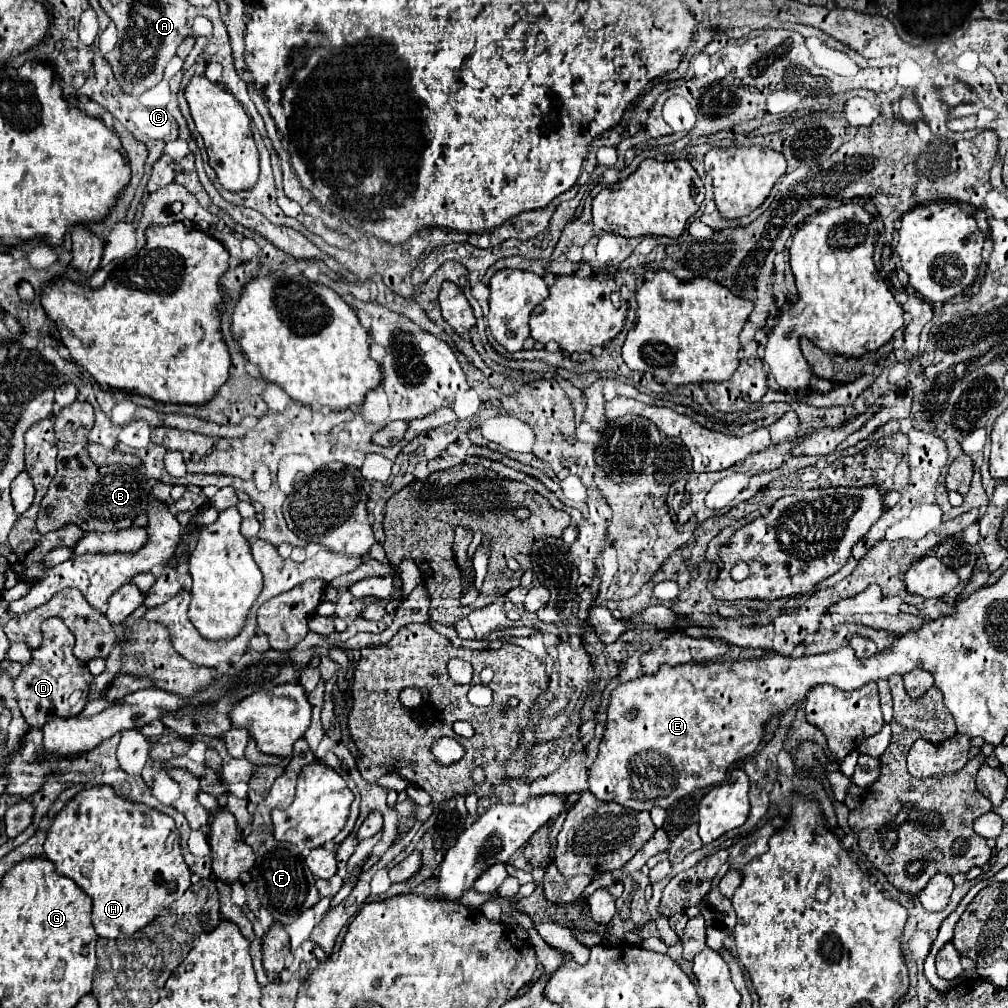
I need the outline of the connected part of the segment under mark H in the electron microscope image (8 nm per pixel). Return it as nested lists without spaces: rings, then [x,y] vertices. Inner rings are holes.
[[[108,785],[84,789],[56,815],[44,843],[44,855],[54,863],[60,875],[72,879],[92,897],[92,923],[98,937],[116,939],[136,933],[152,923],[162,909],[170,907],[190,887],[190,869],[178,845],[174,819],[142,803],[118,797]]]

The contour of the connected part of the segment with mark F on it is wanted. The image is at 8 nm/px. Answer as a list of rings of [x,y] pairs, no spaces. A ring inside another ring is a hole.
[[[298,739],[294,743],[294,755],[286,767],[286,771],[282,773],[282,777],[278,777],[268,793],[268,797],[264,801],[258,803],[254,817],[252,817],[252,833],[244,839],[258,855],[254,871],[252,871],[252,881],[256,885],[256,893],[260,897],[260,903],[272,913],[272,917],[284,925],[292,923],[296,917],[300,917],[306,909],[314,907],[316,901],[320,899],[318,891],[316,891],[316,879],[310,873],[310,869],[306,871],[306,865],[302,867],[302,857],[298,853],[292,853],[292,849],[278,853],[278,843],[272,837],[272,821],[270,821],[270,811],[280,807],[286,809],[292,799],[294,799],[294,789],[296,789],[296,777],[300,773],[300,769],[308,763],[314,763],[316,757],[312,753],[312,749],[308,747],[306,739]],[[304,879],[304,881],[302,881]]]

